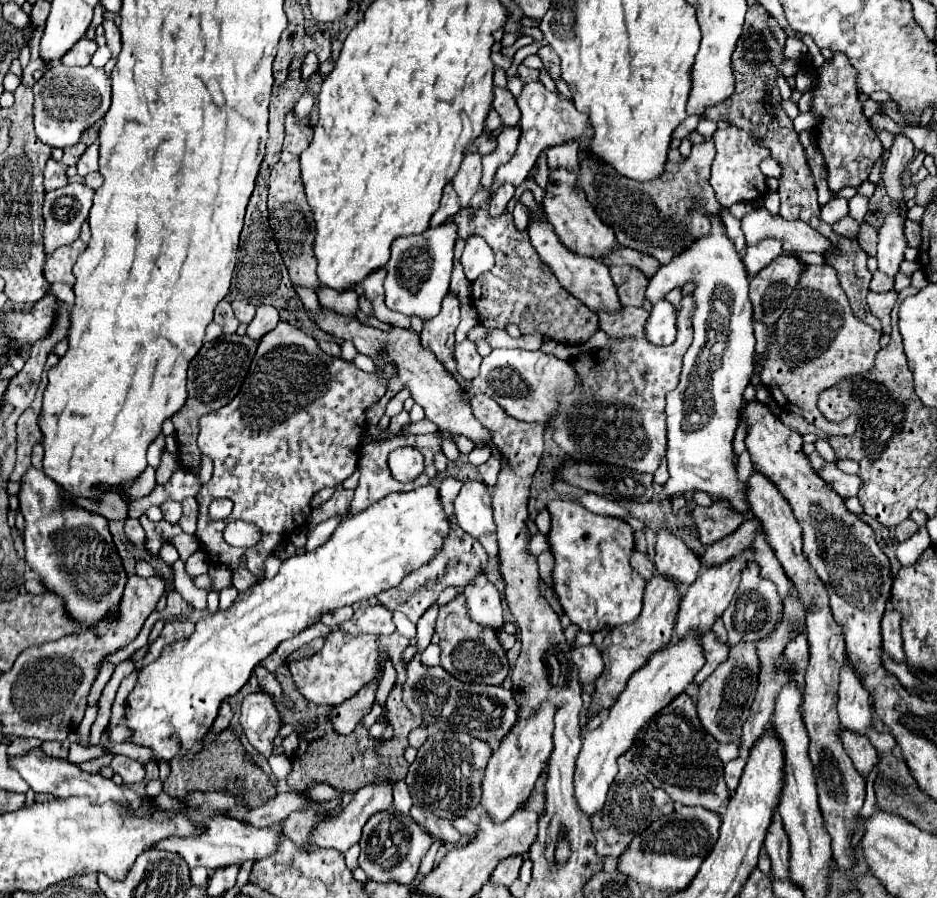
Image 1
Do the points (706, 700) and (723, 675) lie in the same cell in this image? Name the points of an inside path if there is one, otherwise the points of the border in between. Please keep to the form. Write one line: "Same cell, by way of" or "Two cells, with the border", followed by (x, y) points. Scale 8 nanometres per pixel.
Same cell, by way of (717, 691)

